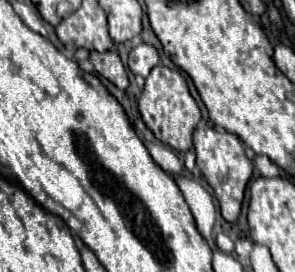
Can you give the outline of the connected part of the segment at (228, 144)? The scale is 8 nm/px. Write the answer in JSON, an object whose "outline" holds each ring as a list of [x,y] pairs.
{"outline":[[[198,127],[194,131],[194,151],[196,151],[196,165],[198,165],[200,173],[204,175],[208,185],[214,189],[214,195],[218,193],[222,217],[228,223],[236,223],[236,219],[240,217],[244,191],[246,191],[246,185],[248,185],[248,181],[252,177],[252,169],[254,169],[252,161],[244,153],[242,141],[234,133],[228,133],[228,131],[218,133],[212,127],[208,127],[208,129]]]}

